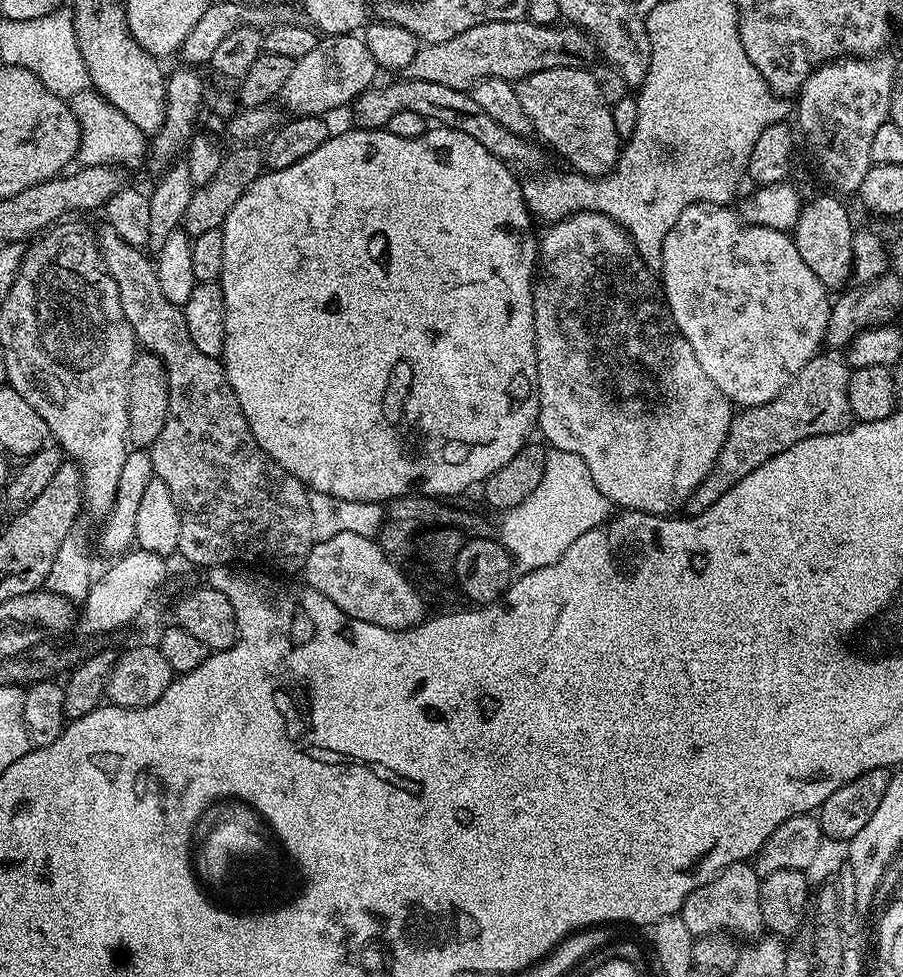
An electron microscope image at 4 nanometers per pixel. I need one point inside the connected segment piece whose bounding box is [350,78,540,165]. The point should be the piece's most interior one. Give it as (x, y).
(448, 108)

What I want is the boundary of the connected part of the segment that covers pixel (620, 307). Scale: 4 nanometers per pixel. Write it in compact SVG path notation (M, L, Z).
M575 212L570 218L555 221L549 228L552 229L545 236L541 235L538 240L538 275L535 277L532 285L534 334L536 335L536 393L538 394L538 406L540 407L538 432L541 432L549 440L549 445L552 448L566 450L566 454L578 454L578 458L582 458L582 462L586 462L586 470L590 470L590 478L594 478L594 486L598 486L600 493L608 499L609 505L616 507L617 504L617 509L627 510L629 512L649 512L655 516L667 517L669 514L675 513L672 512L675 508L683 509L687 505L689 498L694 494L694 490L704 481L706 474L714 466L714 462L726 442L728 431L732 425L734 405L731 400L726 398L726 394L722 394L722 390L718 390L718 386L714 386L714 382L710 382L710 378L706 378L706 373L702 370L702 366L698 366L698 358L694 358L694 350L690 350L690 342L686 342L686 338L678 330L678 326L674 321L672 321L672 311L668 309L668 302L664 298L664 290L657 273L644 263L644 260L634 246L634 242L628 237L628 232L622 225L610 218L606 218L602 214Z

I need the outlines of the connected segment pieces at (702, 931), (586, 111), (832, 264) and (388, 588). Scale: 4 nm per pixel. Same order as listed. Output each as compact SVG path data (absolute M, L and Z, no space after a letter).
M741 862L726 866L713 880L698 886L698 890L694 890L688 895L686 902L682 902L678 914L682 918L682 922L686 922L693 938L708 936L711 932L725 934L745 932L746 935L755 937L765 931L760 905L761 879L751 863Z
M555 67L554 70L539 71L520 80L516 93L522 100L526 118L530 118L533 133L537 137L540 135L568 163L565 165L571 171L591 178L603 178L615 168L622 151L622 138L614 130L611 107L600 99L597 82L589 69Z
M836 194L822 196L810 204L805 203L800 210L798 226L790 233L792 240L798 246L798 254L802 254L802 262L818 274L818 278L829 290L843 289L844 283L852 276L852 238L854 227L848 217L848 208L841 197Z
M344 533L316 540L306 558L302 576L308 587L330 598L338 610L355 620L390 630L402 630L423 624L426 619L421 589L399 564L393 564L392 559L385 556L383 548L373 538Z

